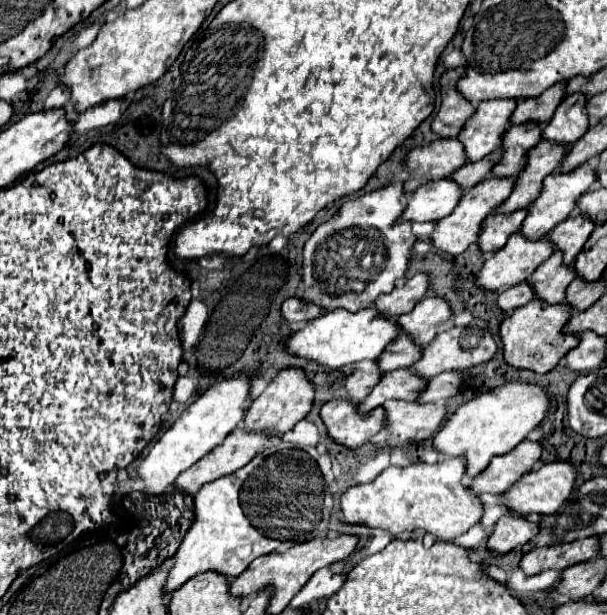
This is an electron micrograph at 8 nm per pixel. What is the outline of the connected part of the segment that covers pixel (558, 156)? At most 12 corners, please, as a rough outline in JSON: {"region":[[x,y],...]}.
{"region":[[540,141],[494,213],[528,207],[570,145]]}

